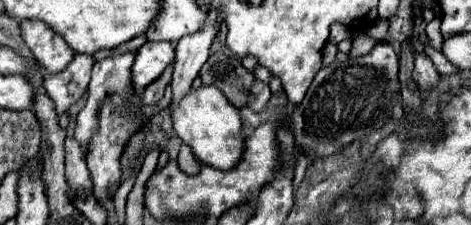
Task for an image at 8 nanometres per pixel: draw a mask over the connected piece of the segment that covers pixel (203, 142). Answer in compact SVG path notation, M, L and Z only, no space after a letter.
M213 87L191 89L191 93L185 95L181 103L171 109L171 119L175 133L183 139L185 145L191 147L199 163L209 165L213 169L229 171L237 167L237 163L243 159L245 149L245 135L241 133L243 119L239 115L239 109L231 105L219 89Z

